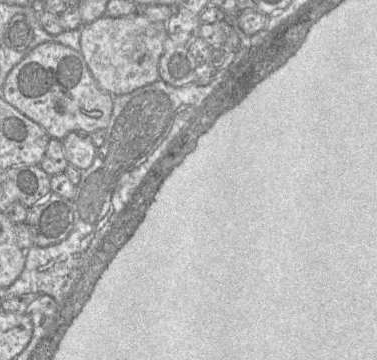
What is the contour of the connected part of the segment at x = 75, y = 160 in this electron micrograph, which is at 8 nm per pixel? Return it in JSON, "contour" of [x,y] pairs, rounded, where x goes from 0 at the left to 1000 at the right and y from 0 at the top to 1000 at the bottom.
{"contour":[[[194,364],[164,389],[180,453],[210,472],[225,472],[247,453],[255,408],[241,378],[225,364]]]}

